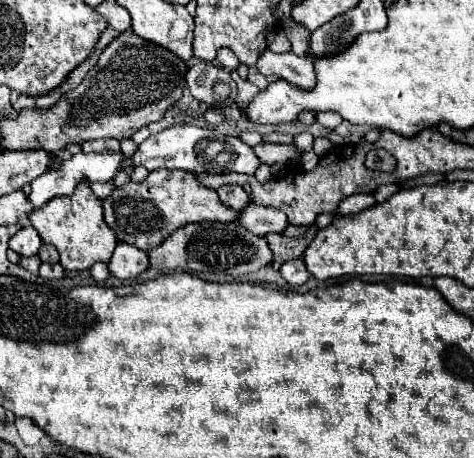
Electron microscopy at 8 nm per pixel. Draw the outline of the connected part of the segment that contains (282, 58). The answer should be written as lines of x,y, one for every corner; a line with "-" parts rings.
265,49
255,63
255,69
261,75
275,75
281,79
287,79
289,83
309,89
315,83
315,75
313,75
313,61
305,55
305,57
297,57
293,53
283,53
277,55
269,49

